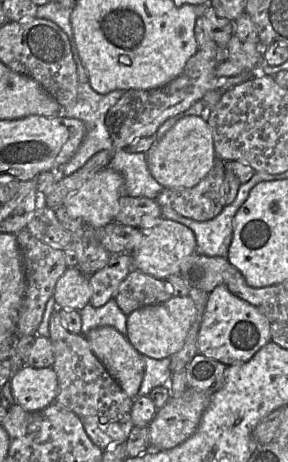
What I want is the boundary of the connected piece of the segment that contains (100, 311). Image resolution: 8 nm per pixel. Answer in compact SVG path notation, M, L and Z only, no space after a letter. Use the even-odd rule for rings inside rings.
M110 299L101 307L93 307L88 304L79 312L82 321L82 335L86 335L89 331L98 327L111 326L123 336L128 336L127 315L122 312L114 299Z

